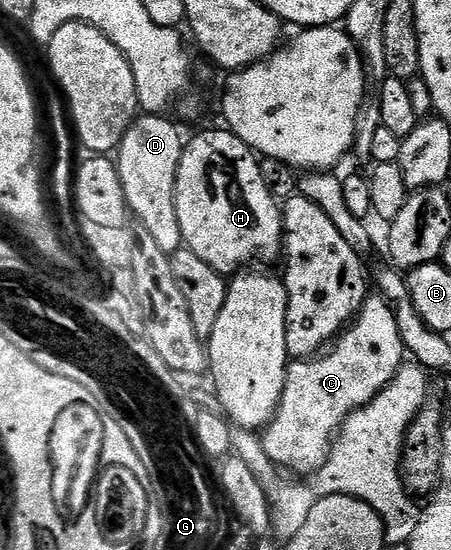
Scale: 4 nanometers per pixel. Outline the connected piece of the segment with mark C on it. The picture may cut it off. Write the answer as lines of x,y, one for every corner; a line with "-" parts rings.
369,294
355,319
340,332
327,350
307,361
289,362
280,404
276,406
272,422
262,431
266,457
270,457
270,461
276,464
277,468
296,477
316,472
323,465
324,456
327,455
336,432
344,424
344,418
351,411
366,406
398,374
405,359
404,342
398,333
398,321
394,321
391,307
380,294

